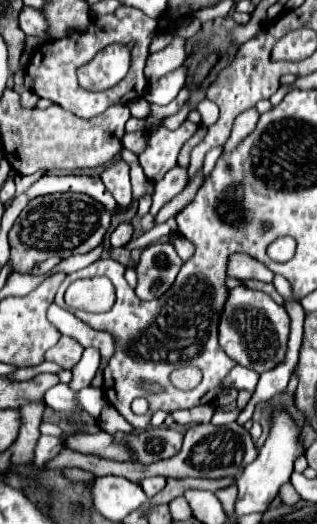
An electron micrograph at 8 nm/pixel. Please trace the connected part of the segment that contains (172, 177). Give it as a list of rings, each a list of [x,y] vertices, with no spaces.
[[[180,165],[172,167],[172,169],[164,175],[164,179],[154,185],[156,191],[154,191],[154,197],[152,197],[150,215],[154,217],[154,215],[158,213],[158,209],[160,209],[166,201],[170,201],[170,199],[176,197],[178,193],[182,193],[186,185],[188,185],[188,169],[186,169],[186,167],[180,167]]]

